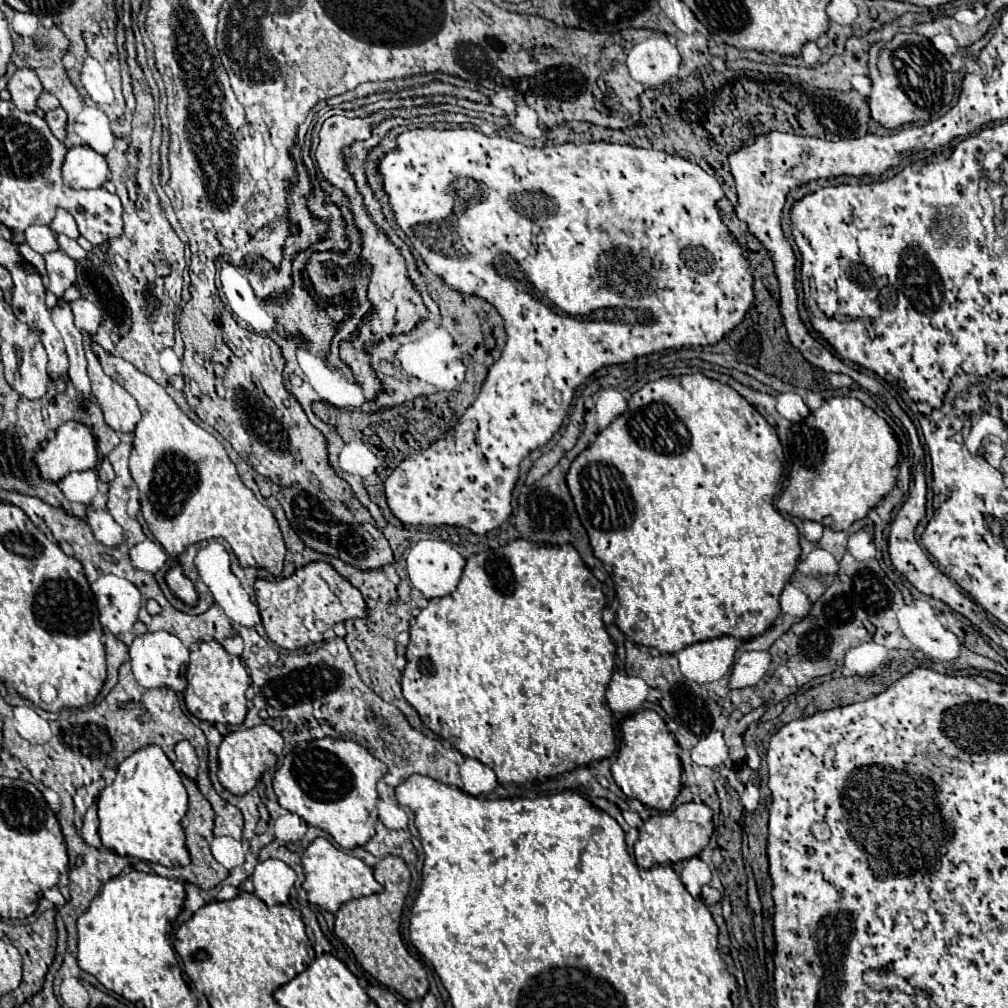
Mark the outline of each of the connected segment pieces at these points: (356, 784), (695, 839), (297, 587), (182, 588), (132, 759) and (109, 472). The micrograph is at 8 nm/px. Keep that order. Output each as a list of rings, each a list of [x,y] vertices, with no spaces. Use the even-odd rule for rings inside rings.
[[[321,738],[307,742],[303,748],[293,748],[283,758],[283,766],[273,778],[273,790],[285,810],[331,834],[343,850],[353,850],[375,836],[377,780],[385,772],[387,766],[357,742]]]
[[[687,802],[677,806],[673,812],[651,816],[639,830],[639,840],[635,842],[635,862],[639,868],[651,868],[655,864],[675,864],[699,856],[713,834],[711,808],[703,802]]]
[[[309,562],[283,580],[269,582],[259,578],[255,580],[255,598],[269,640],[285,650],[317,644],[323,632],[331,630],[337,622],[367,616],[367,604],[361,592],[327,562]]]
[[[173,564],[165,576],[169,588],[175,592],[177,598],[181,598],[185,604],[189,606],[195,606],[197,604],[197,592],[193,588],[193,582],[181,572],[181,566],[179,564]]]
[[[153,744],[153,746],[141,748],[133,752],[129,758],[125,758],[117,768],[115,780],[101,790],[97,808],[99,808],[99,820],[101,820],[99,836],[107,850],[119,856],[133,856],[139,860],[157,862],[167,868],[189,864],[189,852],[185,848],[185,832],[179,824],[187,812],[187,790],[181,782],[179,772],[173,768],[171,760],[165,756],[165,752],[159,746]]]
[[[107,458],[101,460],[101,464],[97,468],[97,474],[99,474],[99,480],[103,480],[103,482],[113,482],[115,480],[115,472],[113,472],[113,468],[111,468]]]

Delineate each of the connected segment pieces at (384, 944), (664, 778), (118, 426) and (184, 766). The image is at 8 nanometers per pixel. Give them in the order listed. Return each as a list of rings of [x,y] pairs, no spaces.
[[[385,856],[375,866],[375,880],[383,884],[383,892],[345,902],[335,914],[335,934],[353,950],[365,972],[377,978],[383,986],[401,994],[405,1000],[419,1000],[429,990],[427,974],[423,964],[407,952],[399,934],[401,910],[411,882],[409,868],[405,866],[403,858]]]
[[[641,710],[623,722],[623,740],[619,746],[617,760],[611,766],[611,776],[627,798],[637,798],[647,808],[655,808],[655,810],[665,812],[673,806],[673,802],[681,790],[681,760],[677,756],[675,736],[667,730],[663,718],[655,710]]]
[[[83,332],[83,342],[87,352],[87,362],[89,362],[87,370],[89,370],[91,390],[105,414],[105,422],[119,434],[133,434],[137,422],[141,420],[141,412],[135,398],[103,372],[97,356],[89,352],[91,336],[87,332]]]
[[[183,740],[183,742],[179,742],[179,744],[175,746],[175,754],[177,754],[177,760],[179,760],[179,764],[181,764],[181,772],[183,772],[187,778],[195,780],[195,778],[197,778],[197,766],[199,766],[195,748],[193,748],[187,740]]]

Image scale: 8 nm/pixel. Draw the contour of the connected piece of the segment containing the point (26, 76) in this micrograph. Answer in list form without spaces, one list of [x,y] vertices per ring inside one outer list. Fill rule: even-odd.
[[[19,68],[11,80],[9,80],[9,92],[13,104],[23,112],[35,112],[37,110],[37,98],[43,92],[41,80],[37,80],[37,74],[29,68]]]

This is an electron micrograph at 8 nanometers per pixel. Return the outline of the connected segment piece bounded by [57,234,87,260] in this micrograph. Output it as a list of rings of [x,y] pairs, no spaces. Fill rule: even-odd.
[[[59,234],[59,246],[71,256],[71,258],[75,258],[75,260],[83,260],[85,256],[87,256],[87,252],[77,244],[77,240],[71,240],[71,238],[67,238],[67,236],[63,236],[63,234]]]

